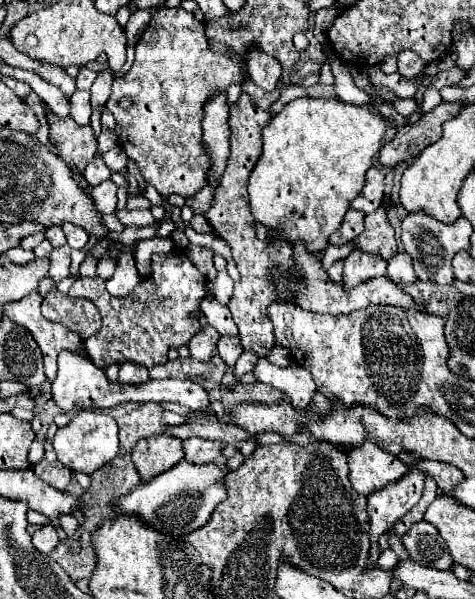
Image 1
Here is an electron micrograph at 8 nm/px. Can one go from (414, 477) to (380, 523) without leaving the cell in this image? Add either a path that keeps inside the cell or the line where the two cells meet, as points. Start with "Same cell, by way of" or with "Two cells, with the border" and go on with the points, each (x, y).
Same cell, by way of (394, 497), (391, 508)

